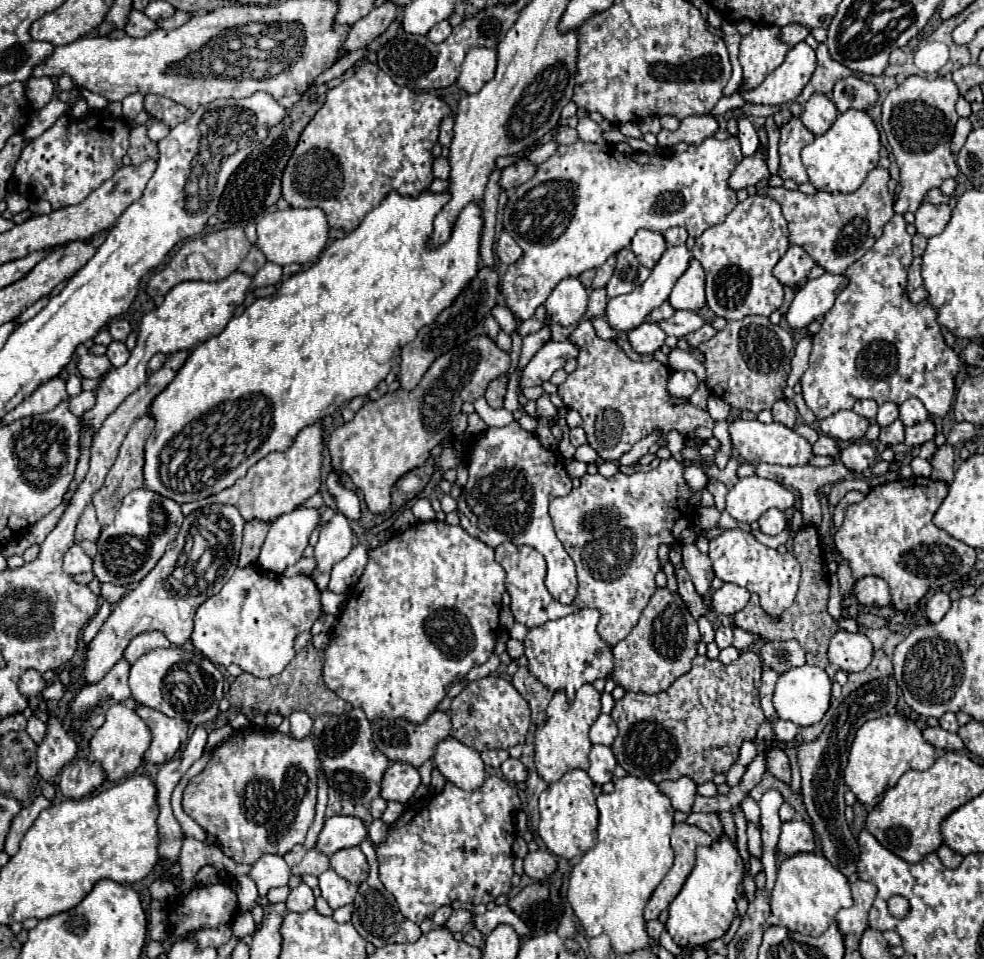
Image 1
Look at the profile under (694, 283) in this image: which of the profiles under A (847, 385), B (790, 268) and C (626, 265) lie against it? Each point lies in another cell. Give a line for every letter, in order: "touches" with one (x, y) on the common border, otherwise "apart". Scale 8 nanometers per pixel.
A: apart
B: apart
C: apart

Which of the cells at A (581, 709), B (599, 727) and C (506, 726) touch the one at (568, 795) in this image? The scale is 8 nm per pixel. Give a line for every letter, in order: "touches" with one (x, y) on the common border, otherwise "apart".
A: touches (566, 772)
B: apart
C: apart

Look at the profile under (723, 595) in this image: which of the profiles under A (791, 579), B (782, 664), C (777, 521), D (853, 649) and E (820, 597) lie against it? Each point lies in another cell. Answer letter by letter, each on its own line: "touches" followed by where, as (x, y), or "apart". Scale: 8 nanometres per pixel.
A: touches (739, 586)
B: apart
C: apart
D: apart
E: touches (743, 607)

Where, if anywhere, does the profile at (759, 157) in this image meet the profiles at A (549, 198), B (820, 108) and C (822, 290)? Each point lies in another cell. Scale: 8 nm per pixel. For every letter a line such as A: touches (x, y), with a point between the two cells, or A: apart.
A: touches (730, 175)
B: apart
C: apart

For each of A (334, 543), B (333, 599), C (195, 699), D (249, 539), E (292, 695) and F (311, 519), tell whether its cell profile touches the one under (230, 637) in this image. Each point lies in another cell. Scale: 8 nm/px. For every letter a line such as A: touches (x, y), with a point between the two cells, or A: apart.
A: touches (315, 583)
B: touches (320, 602)
C: touches (206, 657)
D: touches (246, 566)
E: touches (285, 667)
F: touches (267, 569)

